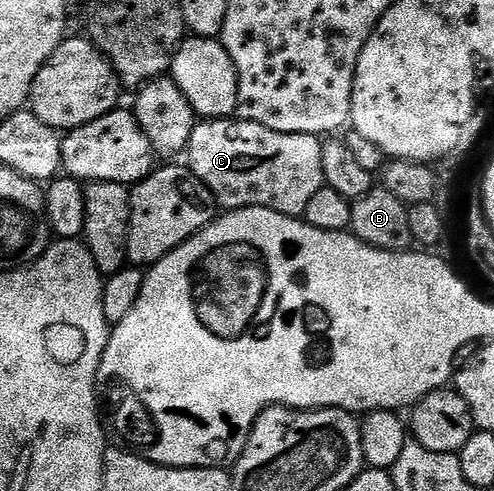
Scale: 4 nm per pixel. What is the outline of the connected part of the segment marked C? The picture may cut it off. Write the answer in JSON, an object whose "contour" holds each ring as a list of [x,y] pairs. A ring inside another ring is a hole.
{"contour":[[[210,118],[198,121],[191,132],[187,151],[188,169],[213,193],[222,211],[266,206],[280,214],[304,215],[311,196],[325,185],[323,176],[323,142],[315,134],[284,134],[271,132],[261,124],[243,122],[240,118]]]}

